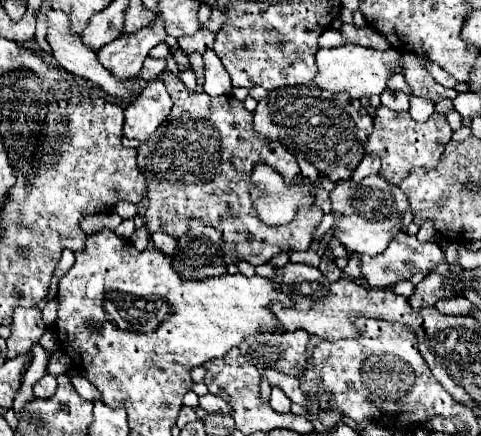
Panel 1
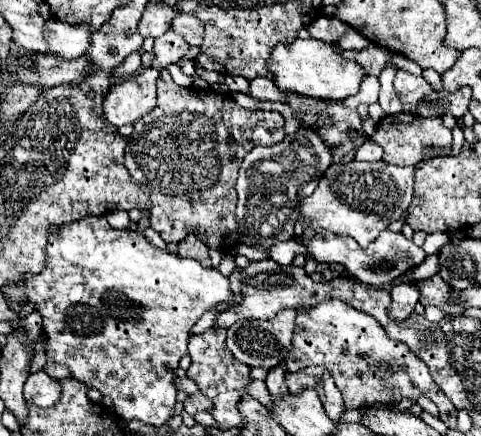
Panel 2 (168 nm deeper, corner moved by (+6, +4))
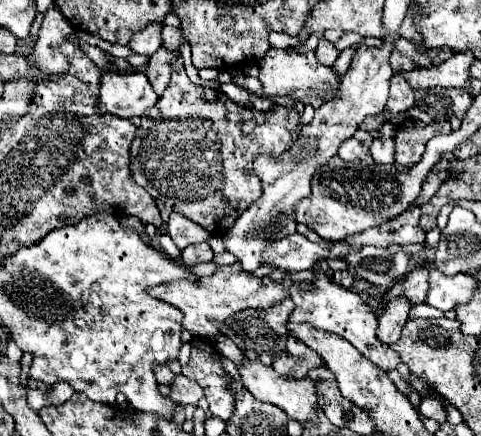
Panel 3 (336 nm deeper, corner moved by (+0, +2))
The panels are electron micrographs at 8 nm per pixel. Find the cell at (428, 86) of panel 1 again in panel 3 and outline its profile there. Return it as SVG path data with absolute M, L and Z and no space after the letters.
M395 74L391 78L391 94L387 100L387 106L383 108L383 112L389 114L397 114L397 112L405 112L415 104L415 96L413 90L407 86L405 78L401 74Z

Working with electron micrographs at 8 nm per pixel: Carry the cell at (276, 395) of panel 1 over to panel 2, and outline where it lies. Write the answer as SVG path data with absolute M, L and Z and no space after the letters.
M281 366L269 370L265 384L267 384L267 390L271 392L271 396L283 398L283 394L287 394L287 388L285 388L285 370Z

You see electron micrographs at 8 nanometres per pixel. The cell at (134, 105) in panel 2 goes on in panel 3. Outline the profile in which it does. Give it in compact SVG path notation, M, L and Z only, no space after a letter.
M105 70L101 74L101 94L99 94L99 110L111 112L119 118L141 116L147 108L155 106L157 96L147 84L143 72L121 74L113 70Z

